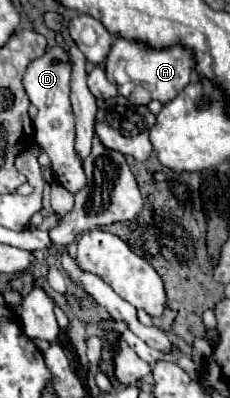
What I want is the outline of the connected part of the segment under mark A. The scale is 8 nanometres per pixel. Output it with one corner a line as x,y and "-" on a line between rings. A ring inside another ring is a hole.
114,38
112,50
106,58
108,80
116,82
117,86
118,77
118,93
120,92
120,95
128,98
134,106
144,106
152,98
160,100
162,104
170,102
190,82
192,68
194,68
192,54
188,50
184,50
182,46
174,46
174,48
158,52
158,50
146,48
146,44
128,42
124,38
-
120,64
123,64
125,68
117,69

